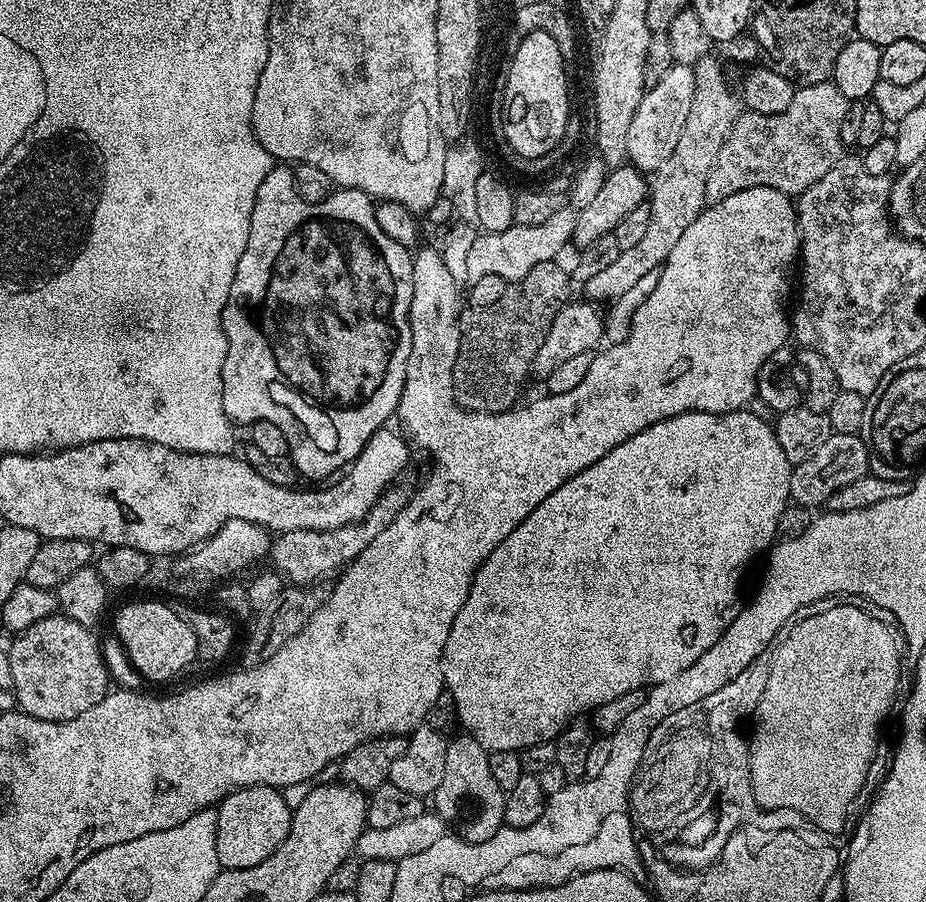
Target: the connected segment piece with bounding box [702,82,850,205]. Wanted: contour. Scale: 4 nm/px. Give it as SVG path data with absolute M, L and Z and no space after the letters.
M825 82L797 87L790 106L778 114L745 111L734 122L728 141L716 155L702 196L713 205L754 186L770 186L789 194L805 192L840 161L842 118L846 118L849 103L835 84Z

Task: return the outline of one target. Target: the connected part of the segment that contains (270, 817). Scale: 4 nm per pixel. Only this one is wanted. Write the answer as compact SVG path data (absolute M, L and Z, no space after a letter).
M259 784L234 789L215 805L215 810L218 862L221 869L226 869L249 868L266 862L266 858L282 846L290 830L294 808L281 789Z

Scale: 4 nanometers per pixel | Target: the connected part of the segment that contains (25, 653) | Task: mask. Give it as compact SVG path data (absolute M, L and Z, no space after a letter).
M63 614L42 618L42 622L19 633L13 639L16 641L6 648L12 675L11 691L16 692L19 711L39 720L61 724L64 720L78 718L78 714L102 702L110 685L96 634L93 629Z

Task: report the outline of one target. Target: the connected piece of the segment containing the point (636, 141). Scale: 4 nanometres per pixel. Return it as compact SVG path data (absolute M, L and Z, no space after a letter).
M673 63L672 68L645 91L642 102L638 102L638 110L634 110L634 118L630 118L626 134L627 159L632 167L645 174L655 174L664 165L666 158L674 152L674 146L678 146L682 130L686 130L686 114L690 114L693 98L694 74L687 64Z

